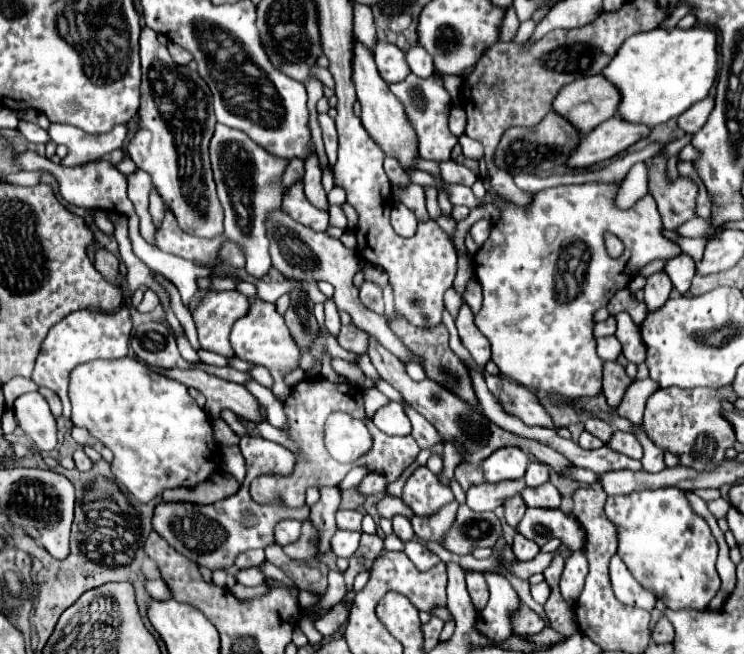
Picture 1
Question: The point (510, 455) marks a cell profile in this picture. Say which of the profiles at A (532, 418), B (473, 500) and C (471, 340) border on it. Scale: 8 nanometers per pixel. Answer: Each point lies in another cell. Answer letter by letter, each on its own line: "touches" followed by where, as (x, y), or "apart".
A: apart
B: touches (504, 480)
C: apart

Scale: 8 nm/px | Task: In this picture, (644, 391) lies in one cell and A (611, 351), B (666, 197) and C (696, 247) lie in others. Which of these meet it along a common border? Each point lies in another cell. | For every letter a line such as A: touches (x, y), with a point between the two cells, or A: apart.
A: apart
B: apart
C: apart

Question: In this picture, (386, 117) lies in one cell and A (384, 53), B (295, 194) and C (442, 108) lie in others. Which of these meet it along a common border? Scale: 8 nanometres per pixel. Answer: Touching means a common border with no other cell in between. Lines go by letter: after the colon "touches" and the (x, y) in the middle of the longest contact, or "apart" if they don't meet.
A: touches (377, 69)
B: apart
C: touches (406, 116)

